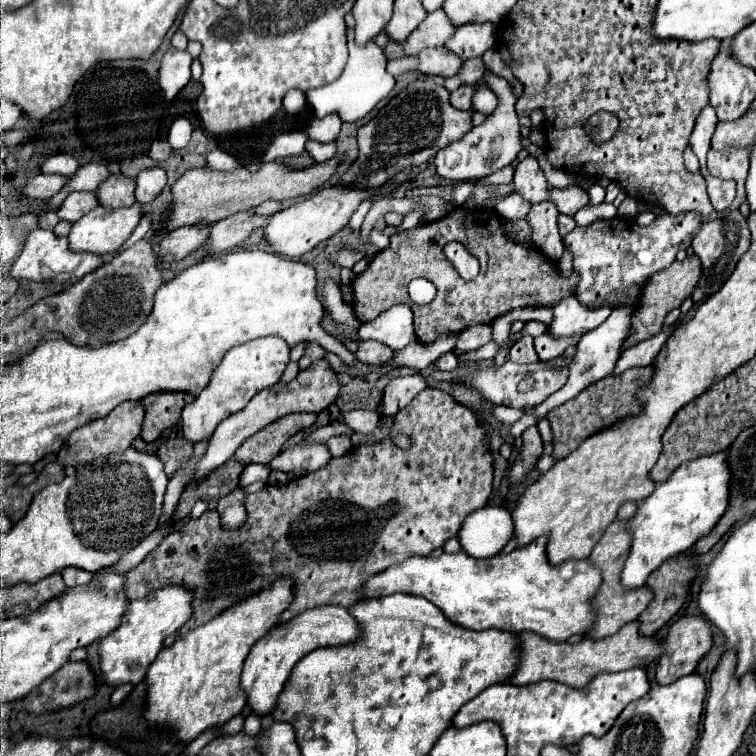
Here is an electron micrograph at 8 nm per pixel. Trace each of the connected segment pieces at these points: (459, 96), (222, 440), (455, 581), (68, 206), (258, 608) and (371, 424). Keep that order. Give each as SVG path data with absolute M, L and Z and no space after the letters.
M462 85L460 89L456 89L452 95L450 95L450 101L456 109L470 109L472 107L472 95L474 95L476 87L474 85Z
M326 359L322 361L316 361L312 363L310 367L306 369L300 369L300 373L296 375L296 379L288 381L288 383L276 383L268 389L262 389L260 393L256 393L252 397L252 401L238 413L226 417L214 431L210 443L208 443L208 451L204 453L204 457L200 459L198 463L198 471L194 475L196 477L202 477L204 473L224 465L232 455L234 451L248 439L252 437L254 433L258 433L262 427L270 425L272 421L284 417L284 415L290 415L290 413L302 413L302 411L308 411L308 413L320 413L324 409L328 409L336 399L338 399L338 393L340 393L340 381L338 381L338 375L336 371L330 367L330 363Z
M538 537L530 545L518 547L508 555L496 555L492 559L472 559L466 553L442 553L440 557L408 557L404 563L394 565L378 575L374 575L364 589L364 597L382 597L392 593L420 595L432 601L452 623L466 629L500 629L510 633L534 631L552 641L566 641L572 635L584 635L592 629L596 621L596 611L592 609L592 597L596 595L602 573L588 559L568 559L560 565L552 565L546 557L548 537Z
M74 191L62 201L62 205L58 209L58 217L64 221L70 221L70 223L76 223L80 217L84 217L88 211L96 209L98 205L100 203L98 203L96 193Z
M288 577L274 581L272 585L260 589L256 595L250 595L248 599L238 601L232 607L224 609L224 613L220 613L216 619L210 619L208 623L188 631L186 635L178 635L172 647L164 647L158 653L156 661L150 665L148 675L146 675L148 701L146 701L144 717L156 725L168 725L180 741L190 743L200 733L204 733L208 727L222 727L234 715L242 713L246 705L246 697L240 689L240 675L242 675L244 659L248 657L252 645L280 623L280 615L284 613L284 609L288 609L288 605L294 599L292 585L294 585L292 579Z
M356 409L349 412L340 412L338 420L348 423L356 433L372 433L380 420L374 410Z

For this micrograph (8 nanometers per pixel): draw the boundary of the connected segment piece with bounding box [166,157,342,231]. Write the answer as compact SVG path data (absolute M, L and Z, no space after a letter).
M332 157L324 163L314 163L306 169L292 169L280 163L264 163L255 172L248 171L246 167L240 167L236 171L214 171L214 169L188 169L172 187L174 205L176 209L170 213L170 219L166 223L168 231L192 225L196 221L208 221L216 223L228 215L234 215L238 211L250 211L258 207L260 203L274 199L274 201L286 201L286 199L298 199L304 195L314 193L320 189L338 169L342 163L340 157Z

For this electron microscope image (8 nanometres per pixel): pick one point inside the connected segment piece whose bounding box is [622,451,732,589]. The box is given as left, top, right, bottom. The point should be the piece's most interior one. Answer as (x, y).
(686, 507)

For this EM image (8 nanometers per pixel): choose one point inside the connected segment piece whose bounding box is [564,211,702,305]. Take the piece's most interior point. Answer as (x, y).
(610, 255)

